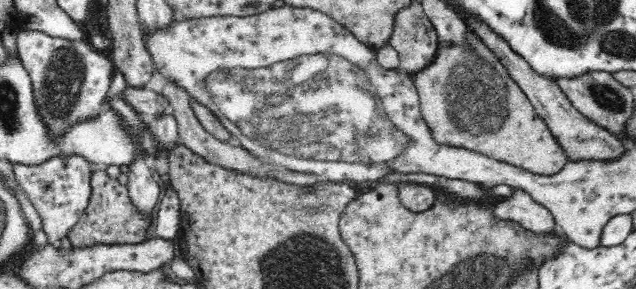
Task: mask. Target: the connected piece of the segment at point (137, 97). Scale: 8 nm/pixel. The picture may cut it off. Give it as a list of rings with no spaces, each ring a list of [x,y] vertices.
[[[123,86],[121,94],[132,105],[132,108],[144,117],[162,116],[164,112],[172,111],[170,101],[162,96],[162,93],[156,93],[151,89]]]

